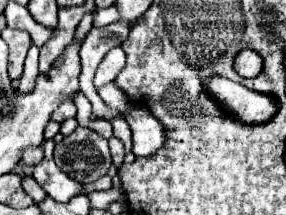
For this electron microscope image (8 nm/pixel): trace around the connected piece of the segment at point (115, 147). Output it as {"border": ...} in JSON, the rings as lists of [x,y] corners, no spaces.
{"border":[[[112,136],[108,140],[108,144],[110,154],[112,154],[112,160],[114,160],[114,166],[120,168],[122,162],[124,162],[124,146],[122,146],[122,142],[120,142],[115,136]]]}

